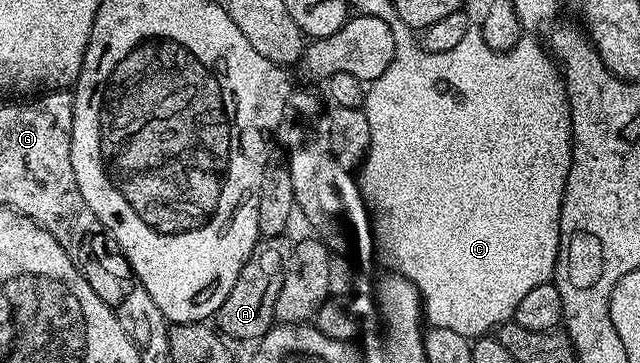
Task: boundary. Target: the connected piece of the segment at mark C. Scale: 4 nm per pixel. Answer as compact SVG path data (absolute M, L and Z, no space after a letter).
M468 29L465 37L461 37L449 52L451 55L444 55L442 51L424 51L419 45L396 46L389 69L385 69L385 73L372 81L365 91L362 108L369 121L369 149L357 180L370 212L378 258L383 258L392 272L413 281L423 300L423 313L430 326L453 329L461 333L461 337L474 341L508 322L521 297L525 297L533 285L545 282L543 267L552 266L553 220L563 200L571 168L571 108L567 105L567 90L556 60L548 54L544 44L542 47L529 33L523 33L515 47L497 52L486 45L478 30Z

